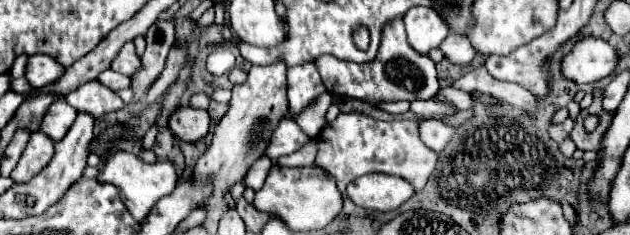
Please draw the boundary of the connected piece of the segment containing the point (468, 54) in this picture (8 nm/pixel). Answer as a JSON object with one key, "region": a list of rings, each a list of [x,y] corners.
{"region":[[[453,33],[447,35],[447,39],[439,45],[439,49],[447,57],[447,61],[455,65],[469,65],[477,55],[475,49],[471,49],[471,43],[467,41],[467,37],[453,35]]]}

